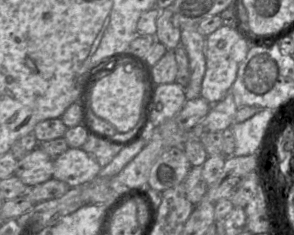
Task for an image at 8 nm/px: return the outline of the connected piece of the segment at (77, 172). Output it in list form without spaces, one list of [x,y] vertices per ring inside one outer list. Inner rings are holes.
[[[70,148],[54,158],[53,178],[65,182],[69,187],[83,185],[96,178],[101,166],[82,148]]]

